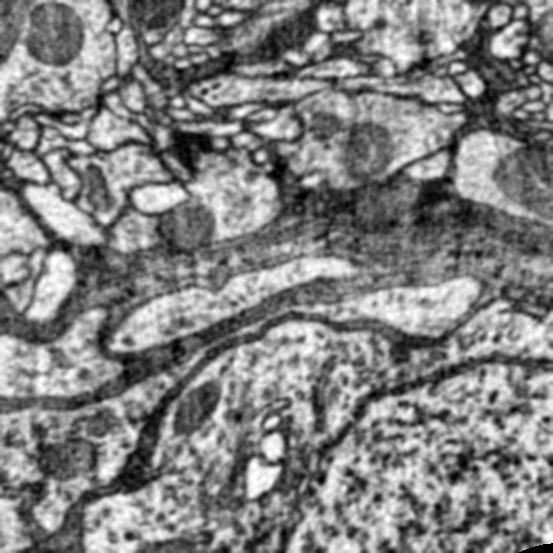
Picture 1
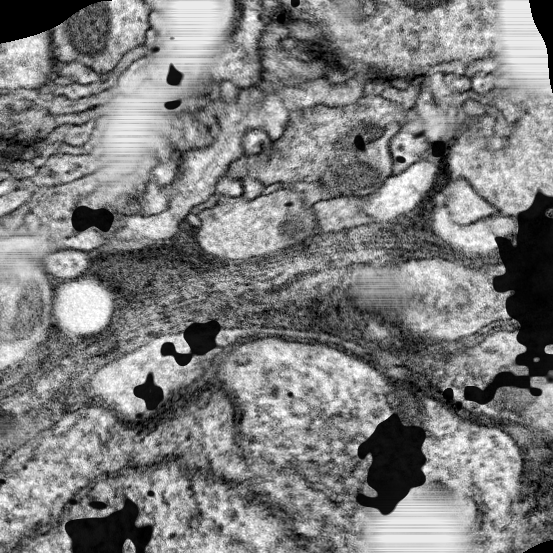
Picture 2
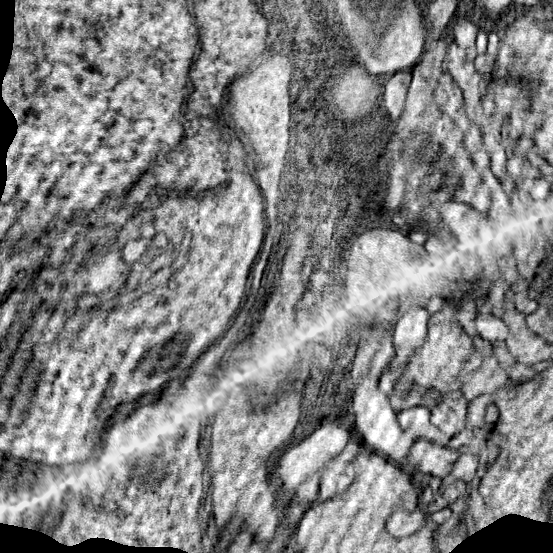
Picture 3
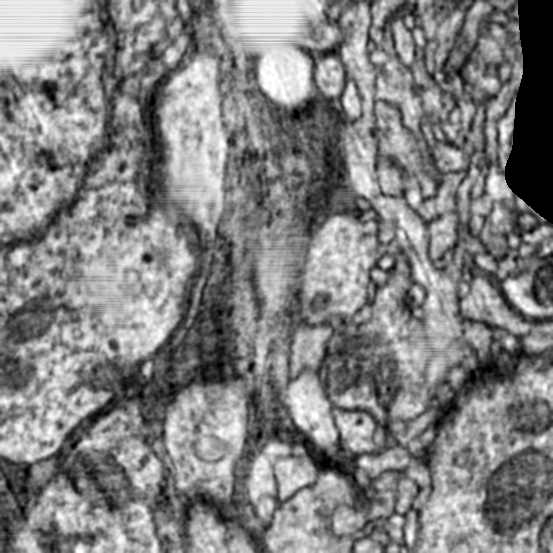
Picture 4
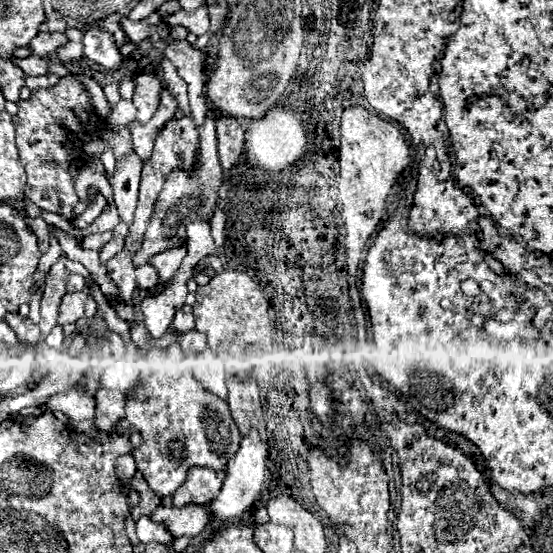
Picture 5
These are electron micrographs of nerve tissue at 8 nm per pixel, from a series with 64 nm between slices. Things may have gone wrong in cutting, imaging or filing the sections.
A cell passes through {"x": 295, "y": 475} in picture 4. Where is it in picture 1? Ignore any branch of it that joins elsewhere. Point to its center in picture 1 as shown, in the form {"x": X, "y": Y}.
{"x": 16, "y": 267}

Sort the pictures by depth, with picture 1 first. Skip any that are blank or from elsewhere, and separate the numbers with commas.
1, 3, 5, 2, 4

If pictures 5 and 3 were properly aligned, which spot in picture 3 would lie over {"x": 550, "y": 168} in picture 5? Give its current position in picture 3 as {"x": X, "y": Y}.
{"x": 74, "y": 127}

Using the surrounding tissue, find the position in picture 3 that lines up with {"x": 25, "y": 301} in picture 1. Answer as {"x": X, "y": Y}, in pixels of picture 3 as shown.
{"x": 304, "y": 480}

